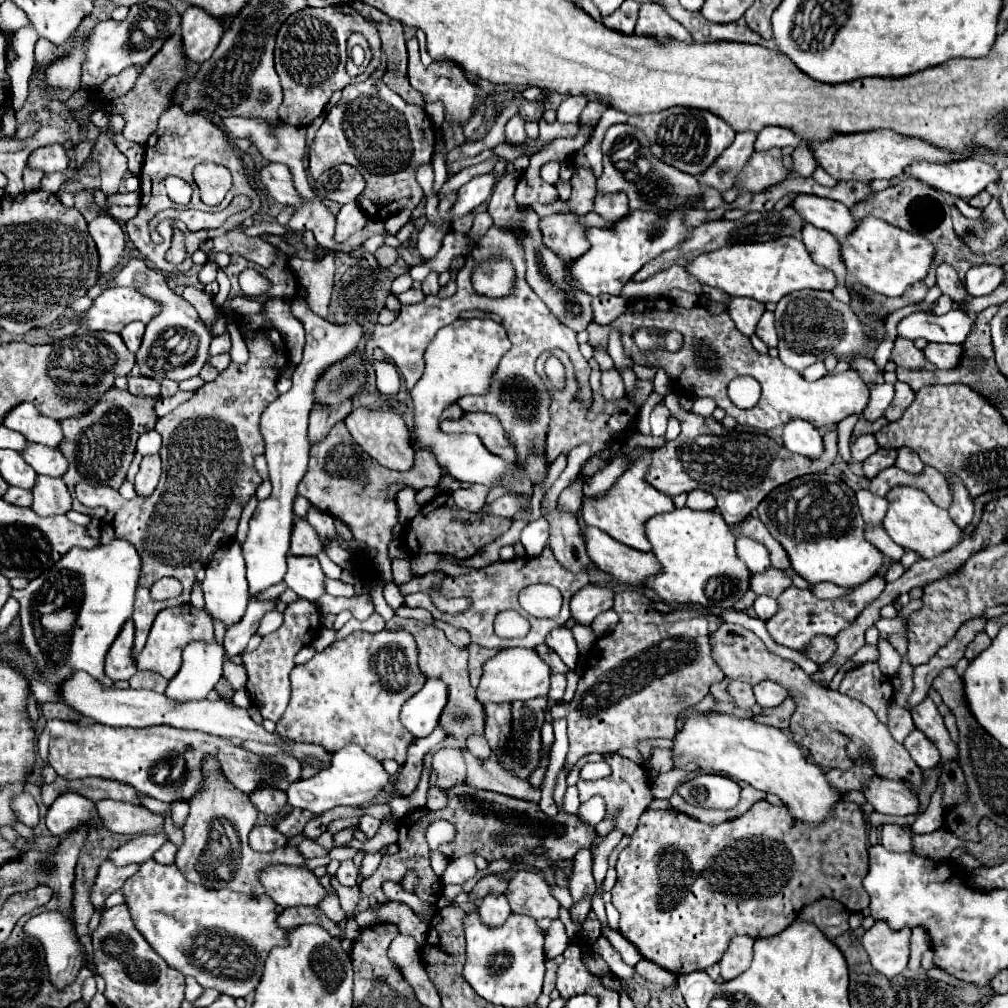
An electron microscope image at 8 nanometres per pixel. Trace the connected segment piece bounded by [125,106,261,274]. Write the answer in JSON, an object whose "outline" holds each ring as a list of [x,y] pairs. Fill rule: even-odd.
{"outline":[[[171,106],[167,112],[161,114],[159,118],[159,124],[157,124],[157,130],[155,134],[151,134],[151,138],[147,140],[145,144],[145,160],[143,160],[143,168],[141,168],[141,208],[139,208],[139,214],[135,218],[131,218],[129,222],[125,222],[125,230],[129,234],[129,240],[133,242],[135,248],[139,248],[147,260],[153,262],[155,268],[165,268],[167,274],[173,274],[173,272],[181,272],[181,270],[189,270],[193,266],[193,252],[199,248],[199,244],[203,240],[209,240],[209,238],[215,238],[215,236],[221,236],[229,230],[233,230],[235,226],[243,224],[245,218],[251,218],[259,206],[261,206],[261,196],[255,188],[251,188],[249,184],[249,178],[247,178],[247,172],[245,172],[245,166],[243,166],[243,160],[237,152],[237,148],[229,142],[229,138],[225,136],[225,132],[213,124],[205,114],[183,114],[183,110],[179,110],[179,106]],[[201,162],[215,162],[215,164],[223,164],[225,168],[229,168],[231,176],[233,176],[233,188],[227,192],[227,198],[221,202],[221,204],[229,204],[229,200],[237,194],[247,194],[253,198],[253,206],[227,218],[225,224],[221,228],[215,228],[215,230],[199,230],[199,232],[189,232],[187,230],[187,238],[189,238],[189,250],[187,250],[187,258],[181,262],[181,264],[171,264],[165,260],[165,254],[169,250],[169,246],[163,242],[163,244],[155,244],[151,238],[149,238],[149,220],[155,216],[155,212],[163,210],[163,208],[177,208],[177,204],[167,196],[165,192],[165,186],[163,186],[163,178],[173,174],[173,176],[179,176],[183,178],[185,182],[189,182],[189,186],[193,188],[193,198],[189,204],[203,204],[203,200],[199,198],[199,188],[193,180],[193,168]]]}

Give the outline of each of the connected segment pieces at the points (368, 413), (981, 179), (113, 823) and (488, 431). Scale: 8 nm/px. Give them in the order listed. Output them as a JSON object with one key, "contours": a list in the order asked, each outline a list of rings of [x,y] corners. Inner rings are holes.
{"contours":[[[[357,406],[349,412],[345,418],[345,426],[355,438],[355,442],[371,456],[375,458],[381,466],[391,468],[391,470],[407,470],[413,464],[413,454],[415,448],[411,448],[411,434],[409,428],[405,426],[403,418],[395,412],[385,412],[385,410],[371,410]]],[[[967,158],[959,162],[933,164],[933,162],[913,162],[909,166],[911,176],[959,198],[973,198],[989,182],[999,180],[999,172],[985,160]]],[[[99,800],[95,802],[95,808],[103,818],[103,826],[109,828],[111,832],[143,834],[163,826],[163,818],[159,814],[149,812],[145,806],[115,800]]],[[[471,412],[463,414],[461,418],[447,418],[441,422],[443,432],[473,432],[481,438],[483,446],[505,462],[515,460],[515,448],[513,444],[505,438],[503,426],[499,420],[487,412]]]]}

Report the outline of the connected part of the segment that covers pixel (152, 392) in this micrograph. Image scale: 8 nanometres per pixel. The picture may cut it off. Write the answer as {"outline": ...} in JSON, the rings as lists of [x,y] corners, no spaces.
{"outline":[[[127,376],[129,382],[129,392],[135,396],[159,396],[159,382],[155,382],[153,378],[143,378],[143,376]]]}

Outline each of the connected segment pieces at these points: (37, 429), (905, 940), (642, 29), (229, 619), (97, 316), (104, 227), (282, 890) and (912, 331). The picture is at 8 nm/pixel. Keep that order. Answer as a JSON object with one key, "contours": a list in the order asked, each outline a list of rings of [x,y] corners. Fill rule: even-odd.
{"contours":[[[[21,402],[3,418],[3,426],[21,432],[29,442],[39,442],[45,446],[57,448],[59,442],[63,440],[63,432],[57,420],[51,420],[47,416],[41,416],[31,402]]],[[[875,922],[863,936],[863,946],[877,972],[893,978],[907,968],[911,928],[891,930],[887,922]]],[[[655,2],[641,4],[635,34],[655,36],[661,42],[667,40],[667,38],[677,38],[677,40],[683,40],[683,42],[691,42],[691,34],[677,20],[673,20],[665,12],[665,8],[661,8]]],[[[229,542],[227,546],[215,552],[213,560],[207,564],[205,570],[207,574],[205,580],[201,582],[205,592],[205,610],[213,622],[223,622],[229,628],[243,618],[249,602],[249,586],[245,578],[245,562],[241,556],[241,546],[237,542]]],[[[109,288],[97,296],[91,308],[77,312],[67,308],[61,316],[63,322],[81,322],[87,330],[121,332],[129,322],[139,320],[149,324],[157,314],[157,304],[133,288]]],[[[107,212],[99,214],[95,220],[89,222],[89,234],[93,236],[99,258],[101,258],[101,276],[107,276],[117,264],[125,248],[125,234],[121,224]]],[[[265,866],[259,870],[259,882],[263,884],[265,894],[281,908],[317,906],[325,896],[325,888],[319,884],[317,876],[299,866]]],[[[953,308],[943,316],[925,312],[909,314],[897,324],[897,336],[907,340],[925,338],[927,342],[963,344],[973,328],[975,328],[975,316],[959,308]]]]}

